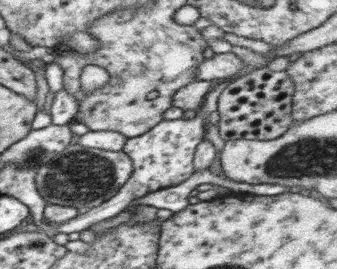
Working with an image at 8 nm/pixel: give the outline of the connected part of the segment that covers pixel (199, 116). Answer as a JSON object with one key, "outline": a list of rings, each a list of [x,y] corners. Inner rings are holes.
{"outline":[[[224,83],[211,88],[204,99],[203,107],[196,112],[193,119],[186,120],[182,117],[173,121],[161,120],[155,127],[139,137],[128,138],[123,146],[123,151],[131,158],[133,172],[131,178],[111,199],[104,201],[98,207],[93,207],[83,214],[79,214],[65,223],[52,224],[55,233],[79,233],[84,229],[90,229],[95,223],[111,219],[126,211],[128,205],[134,200],[148,193],[183,183],[195,172],[194,157],[197,146],[204,140],[206,134],[207,119],[212,111],[218,109],[218,97],[223,91]]]}

